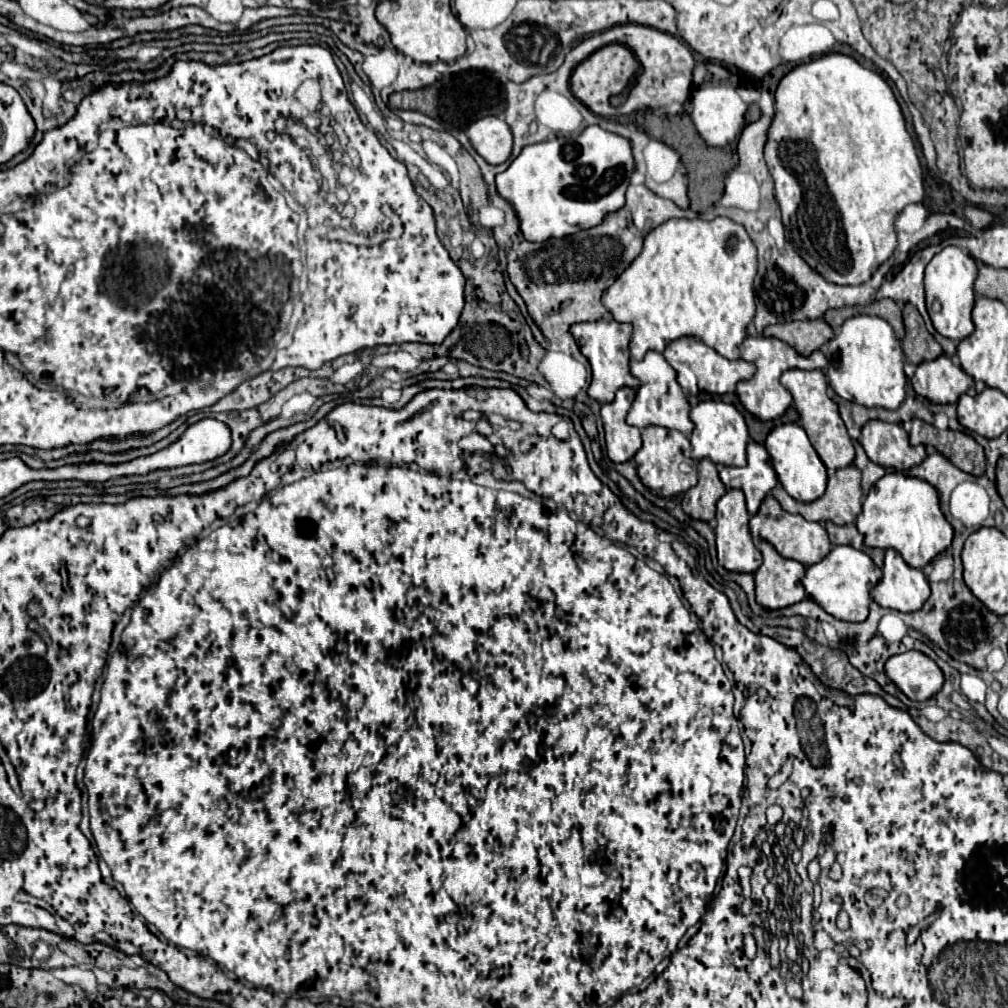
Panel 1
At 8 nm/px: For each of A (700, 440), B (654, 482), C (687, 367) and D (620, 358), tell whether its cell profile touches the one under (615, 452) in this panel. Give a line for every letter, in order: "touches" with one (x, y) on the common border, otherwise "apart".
A: apart
B: touches (641, 444)
C: apart
D: touches (616, 392)

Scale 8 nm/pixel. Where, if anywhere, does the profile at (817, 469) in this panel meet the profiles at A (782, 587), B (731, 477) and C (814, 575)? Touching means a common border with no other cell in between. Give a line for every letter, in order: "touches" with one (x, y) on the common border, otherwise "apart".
A: apart
B: touches (772, 463)
C: apart

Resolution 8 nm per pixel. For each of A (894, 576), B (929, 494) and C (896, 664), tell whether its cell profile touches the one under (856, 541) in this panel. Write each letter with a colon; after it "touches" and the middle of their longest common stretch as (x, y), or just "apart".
A: apart
B: touches (858, 530)
C: apart

